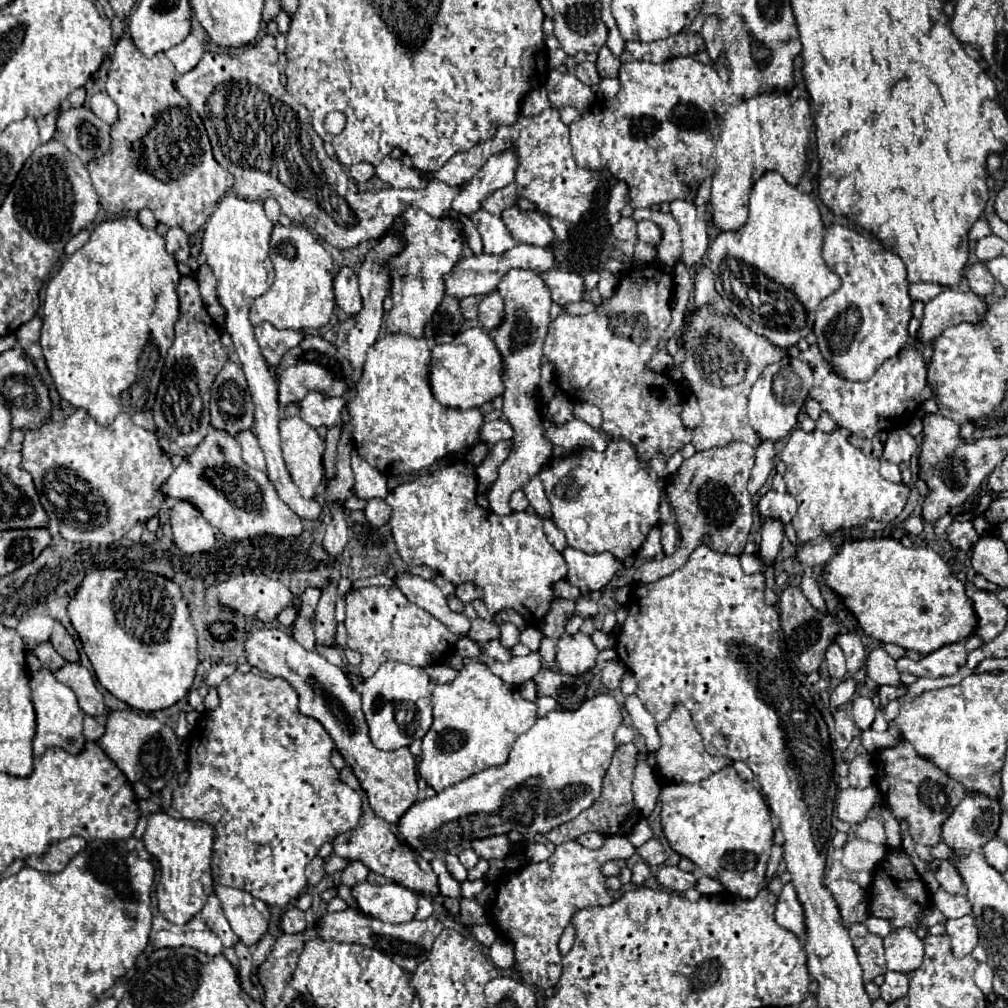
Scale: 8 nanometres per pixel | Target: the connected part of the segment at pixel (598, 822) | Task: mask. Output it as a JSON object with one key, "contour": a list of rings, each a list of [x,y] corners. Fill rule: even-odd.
{"contour":[[[622,744],[622,746],[618,746],[614,750],[612,764],[610,764],[608,772],[604,774],[600,798],[590,808],[586,808],[584,812],[580,812],[574,820],[570,820],[570,822],[566,822],[566,824],[550,830],[546,834],[546,838],[552,844],[564,844],[568,840],[576,840],[580,834],[586,834],[586,832],[600,832],[604,836],[620,834],[620,830],[624,830],[624,828],[618,828],[618,826],[622,822],[626,822],[628,818],[632,818],[632,814],[636,814],[636,806],[632,802],[632,774],[634,774],[634,766],[636,766],[636,756],[638,756],[638,748],[634,744]]]}

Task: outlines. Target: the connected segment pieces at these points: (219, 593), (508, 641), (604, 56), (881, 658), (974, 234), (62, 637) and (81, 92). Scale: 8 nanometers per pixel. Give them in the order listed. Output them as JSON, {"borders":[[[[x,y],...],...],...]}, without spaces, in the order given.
{"borders":[[[[240,574],[240,576],[230,578],[228,582],[214,584],[208,588],[208,596],[216,598],[222,606],[232,608],[234,612],[240,612],[244,616],[254,616],[262,622],[274,620],[286,606],[292,604],[290,590],[284,584],[280,584],[278,580],[270,580],[262,574]]],[[[500,624],[500,638],[498,640],[504,648],[510,650],[512,646],[516,646],[520,642],[520,630],[514,624]]],[[[602,46],[602,50],[598,52],[596,68],[598,68],[600,78],[616,78],[618,76],[618,68],[620,68],[620,60],[612,56],[608,46]]],[[[876,648],[868,656],[866,670],[868,670],[868,678],[878,686],[902,686],[900,672],[896,670],[896,662],[886,654],[884,648]]],[[[978,218],[968,236],[970,236],[970,242],[974,244],[974,242],[978,242],[980,238],[990,236],[990,234],[992,234],[992,230],[990,230],[990,226],[988,226],[988,220],[986,220],[986,218]]],[[[60,622],[54,624],[54,632],[52,632],[50,642],[52,642],[52,646],[56,648],[56,652],[66,662],[78,662],[78,650],[74,646],[74,640],[72,640],[72,636],[66,632],[66,628]]],[[[78,88],[78,90],[74,90],[70,96],[68,96],[68,100],[64,100],[64,104],[62,104],[62,108],[72,108],[72,106],[82,106],[84,104],[84,98],[86,98],[86,90],[84,88]]]]}

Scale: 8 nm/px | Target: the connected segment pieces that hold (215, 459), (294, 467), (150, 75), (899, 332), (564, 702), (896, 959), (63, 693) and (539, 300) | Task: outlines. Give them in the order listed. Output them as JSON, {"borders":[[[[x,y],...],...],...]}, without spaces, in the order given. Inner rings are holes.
{"borders":[[[[208,430],[208,436],[184,458],[180,466],[160,486],[164,496],[192,504],[202,518],[220,534],[228,538],[252,538],[252,536],[300,536],[304,526],[272,488],[266,472],[250,468],[240,456],[240,444],[228,436],[228,432]]],[[[298,414],[280,420],[280,438],[284,462],[292,480],[296,480],[302,496],[314,496],[324,482],[324,440],[316,428],[306,424]]],[[[118,41],[115,44],[112,66],[108,72],[106,92],[118,106],[118,120],[110,128],[110,154],[94,158],[88,164],[90,180],[94,184],[96,194],[100,196],[100,204],[110,214],[136,214],[142,208],[150,208],[158,222],[166,226],[178,226],[186,234],[198,232],[208,216],[212,214],[220,196],[230,194],[234,180],[232,176],[220,168],[212,156],[209,140],[200,140],[202,156],[200,164],[195,164],[192,174],[186,178],[160,182],[146,170],[140,170],[138,152],[134,146],[140,146],[140,136],[148,134],[159,115],[173,107],[188,106],[188,102],[174,86],[178,74],[174,64],[160,52],[154,58],[144,58],[132,41]],[[194,196],[198,198],[194,202]]],[[[834,224],[826,230],[822,258],[828,268],[840,276],[842,286],[834,294],[824,298],[816,310],[814,334],[818,338],[820,354],[832,366],[832,372],[840,378],[850,382],[866,382],[884,360],[896,356],[910,340],[908,322],[912,318],[912,300],[908,296],[906,266],[898,254],[884,250],[880,242],[840,224]]],[[[542,666],[540,672],[532,678],[538,690],[538,696],[550,696],[558,702],[562,710],[576,710],[586,702],[590,680],[596,676],[596,668],[588,670],[582,676],[562,674],[558,668]]],[[[900,928],[890,932],[884,938],[884,950],[886,950],[888,970],[894,972],[908,974],[920,968],[924,960],[924,944],[910,928]]],[[[34,672],[30,678],[32,686],[32,700],[34,700],[34,710],[36,710],[36,738],[34,738],[34,756],[40,758],[48,748],[56,746],[66,750],[68,754],[80,754],[84,750],[84,736],[82,736],[82,722],[84,722],[84,712],[78,706],[76,694],[60,684],[50,672]]],[[[512,270],[506,272],[504,280],[498,284],[498,292],[504,298],[506,304],[506,316],[502,324],[496,328],[496,344],[502,352],[504,358],[504,408],[502,414],[510,422],[514,436],[512,436],[512,450],[510,456],[500,464],[498,468],[498,480],[492,484],[488,490],[486,498],[490,502],[490,510],[496,512],[498,516],[508,516],[512,514],[508,502],[512,492],[520,490],[534,474],[538,474],[540,468],[548,462],[552,456],[552,442],[546,436],[544,424],[542,424],[542,414],[540,414],[540,404],[538,404],[538,392],[540,392],[542,344],[548,332],[550,324],[550,306],[552,300],[548,296],[548,288],[544,280],[536,272],[528,270]]]]}

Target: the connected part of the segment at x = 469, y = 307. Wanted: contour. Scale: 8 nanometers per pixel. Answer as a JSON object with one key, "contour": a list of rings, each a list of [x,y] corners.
{"contour":[[[468,296],[464,300],[460,300],[460,310],[464,318],[476,318],[478,316],[478,304],[484,296]]]}

